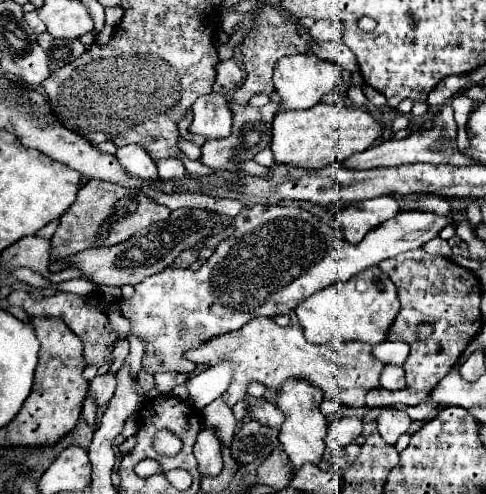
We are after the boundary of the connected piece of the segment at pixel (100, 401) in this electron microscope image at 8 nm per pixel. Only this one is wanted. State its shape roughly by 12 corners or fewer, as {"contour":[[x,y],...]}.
{"contour":[[113,373],[91,381],[97,407],[107,405],[115,393]]}

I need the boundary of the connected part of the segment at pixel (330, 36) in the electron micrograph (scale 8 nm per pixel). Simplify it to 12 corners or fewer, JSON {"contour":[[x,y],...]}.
{"contour":[[315,21],[309,35],[315,41],[343,37],[343,27],[331,21]]}

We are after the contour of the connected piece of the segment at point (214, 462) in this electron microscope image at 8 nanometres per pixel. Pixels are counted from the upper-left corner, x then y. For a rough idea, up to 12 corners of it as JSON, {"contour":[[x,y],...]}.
{"contour":[[203,427],[193,455],[201,475],[223,469],[221,443],[215,429]]}

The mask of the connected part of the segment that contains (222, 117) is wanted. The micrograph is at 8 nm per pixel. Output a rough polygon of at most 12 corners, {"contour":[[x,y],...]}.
{"contour":[[213,91],[195,101],[191,133],[231,135],[229,99]]}

